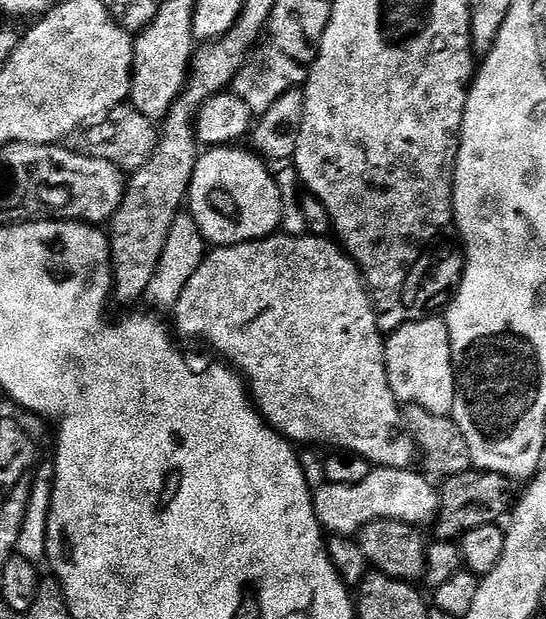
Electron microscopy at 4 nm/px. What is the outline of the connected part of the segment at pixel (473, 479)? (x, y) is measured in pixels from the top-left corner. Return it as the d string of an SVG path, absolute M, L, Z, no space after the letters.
M482 470L462 472L456 476L446 477L442 484L438 489L439 510L437 523L434 525L436 526L434 535L441 540L455 540L477 526L499 524L513 507L513 495L511 496L513 482L509 477L496 472Z

